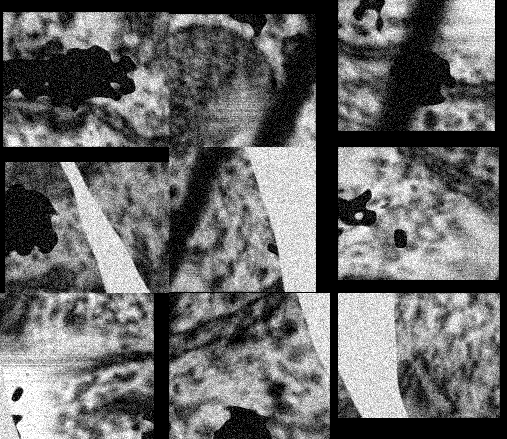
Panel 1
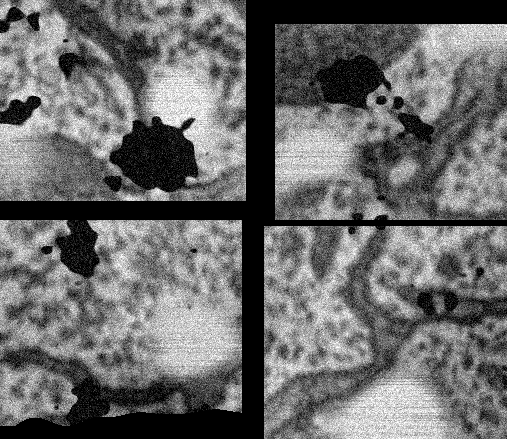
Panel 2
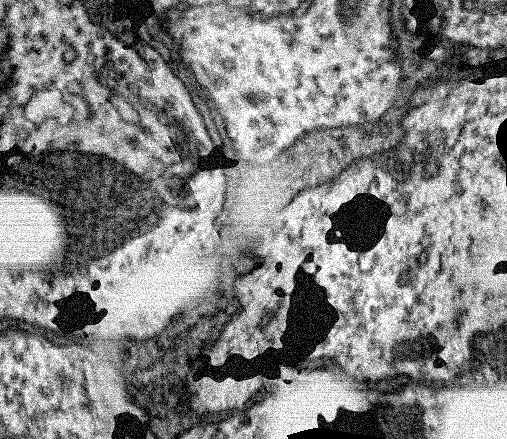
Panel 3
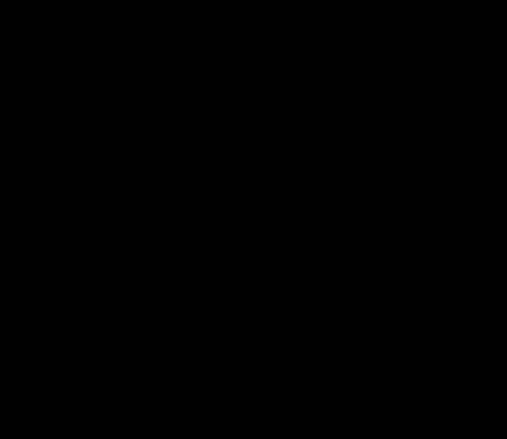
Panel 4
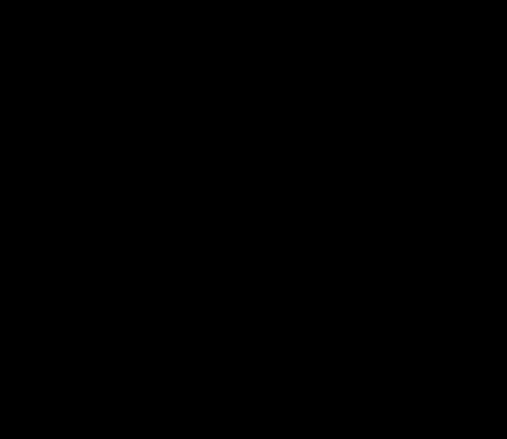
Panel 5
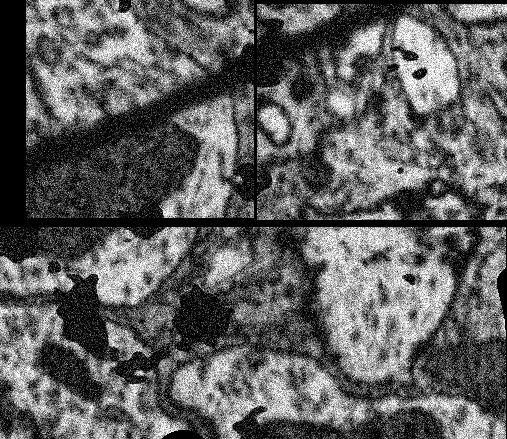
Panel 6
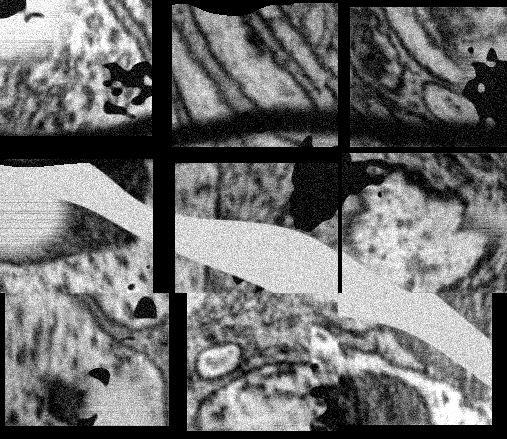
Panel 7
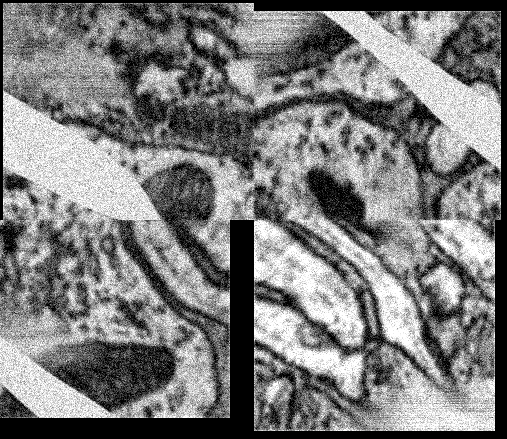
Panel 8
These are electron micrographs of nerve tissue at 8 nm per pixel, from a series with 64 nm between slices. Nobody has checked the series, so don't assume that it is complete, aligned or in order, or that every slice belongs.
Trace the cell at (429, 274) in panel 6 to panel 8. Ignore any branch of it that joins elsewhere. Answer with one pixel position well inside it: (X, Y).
(154, 84)

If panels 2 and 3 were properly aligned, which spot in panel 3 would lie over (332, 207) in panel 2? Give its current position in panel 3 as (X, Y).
(86, 405)

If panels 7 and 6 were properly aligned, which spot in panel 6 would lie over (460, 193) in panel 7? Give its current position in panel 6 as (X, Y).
(406, 242)

